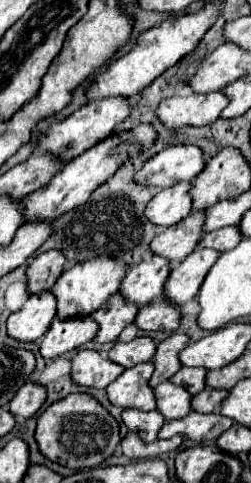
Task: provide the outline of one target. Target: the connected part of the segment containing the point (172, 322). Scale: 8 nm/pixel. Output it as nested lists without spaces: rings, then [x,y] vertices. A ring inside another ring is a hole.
[[[155,299],[139,309],[135,323],[143,331],[177,331],[181,323],[181,311],[165,299]]]

